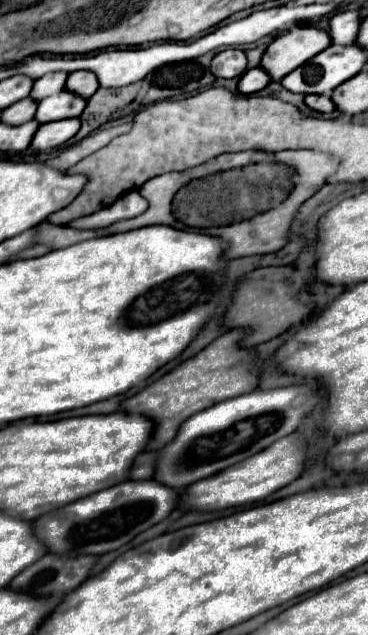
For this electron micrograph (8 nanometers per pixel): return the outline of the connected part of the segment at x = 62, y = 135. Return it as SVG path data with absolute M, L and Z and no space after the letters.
M62 119L62 121L52 121L40 125L40 131L32 137L32 149L34 151L48 151L54 147L60 147L66 143L70 137L74 137L80 129L78 119Z

